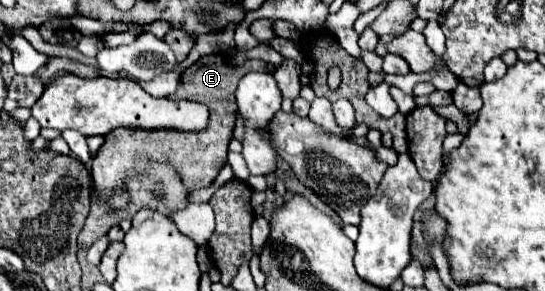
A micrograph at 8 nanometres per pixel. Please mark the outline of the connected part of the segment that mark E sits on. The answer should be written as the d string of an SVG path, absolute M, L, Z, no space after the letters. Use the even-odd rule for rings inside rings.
M220 53L208 55L208 57L200 57L192 67L188 67L182 73L182 81L180 87L174 95L170 95L170 99L188 99L188 101L196 101L196 103L204 103L210 109L210 123L208 129L200 131L200 133L180 133L180 131L152 131L152 133L144 133L140 129L116 129L116 133L108 133L106 143L102 145L102 149L94 155L92 165L90 165L90 173L92 173L92 181L94 181L94 189L98 191L100 199L114 211L124 209L130 201L130 193L128 193L128 183L136 177L142 175L142 171L134 171L134 163L164 163L174 167L180 173L182 185L186 191L196 191L196 189L208 189L212 185L212 181L216 179L220 167L226 163L226 153L228 153L228 143L232 139L232 129L234 129L234 121L236 121L236 87L238 81L250 73L250 71L266 71L266 63L264 61L246 61L242 67L232 67Z

